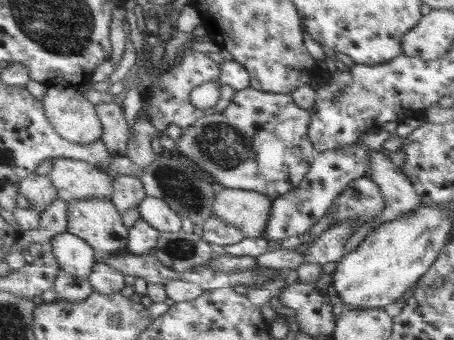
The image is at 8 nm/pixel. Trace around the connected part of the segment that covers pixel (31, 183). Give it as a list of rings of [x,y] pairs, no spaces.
[[[34,173],[32,177],[24,179],[20,185],[20,193],[40,211],[48,209],[60,195],[58,195],[58,189],[52,181],[50,175],[40,175],[40,173]]]

